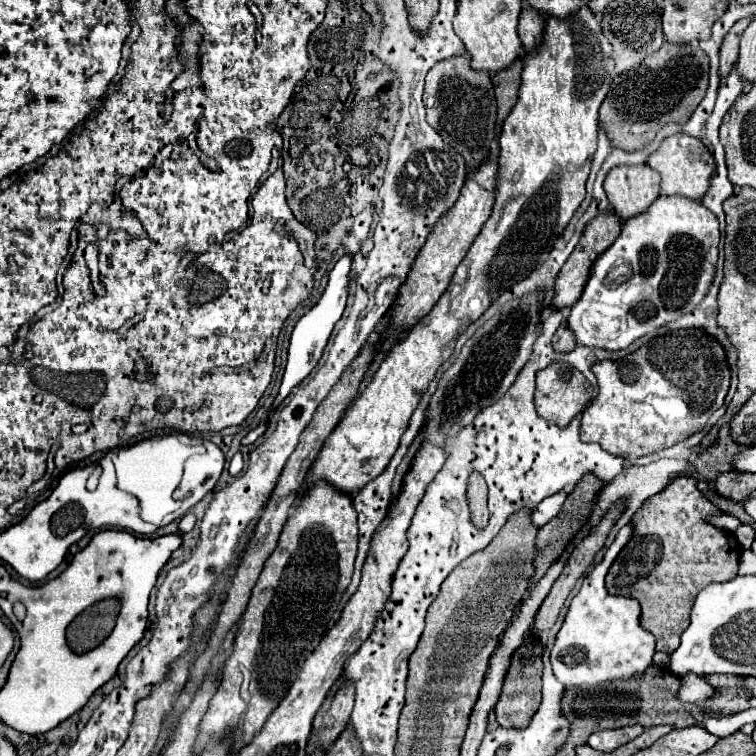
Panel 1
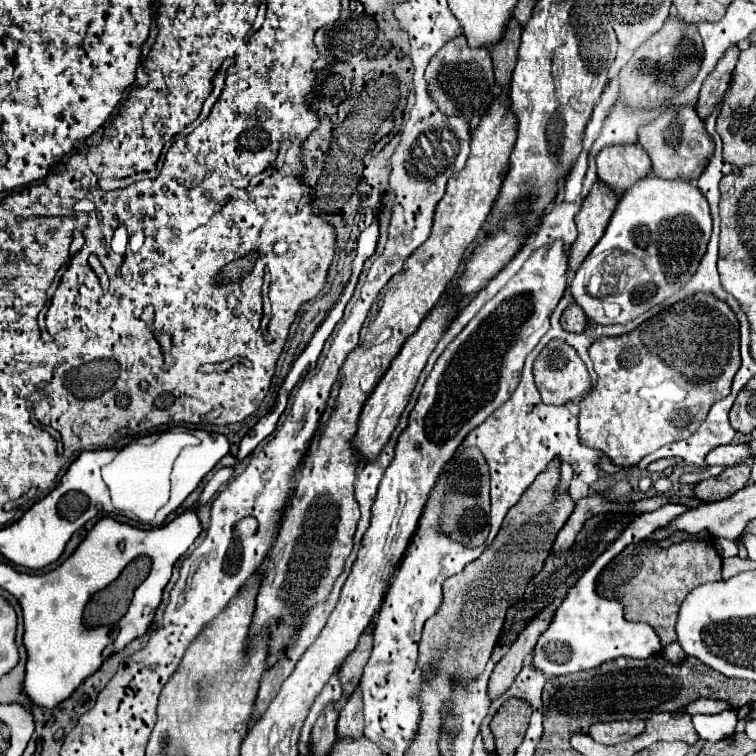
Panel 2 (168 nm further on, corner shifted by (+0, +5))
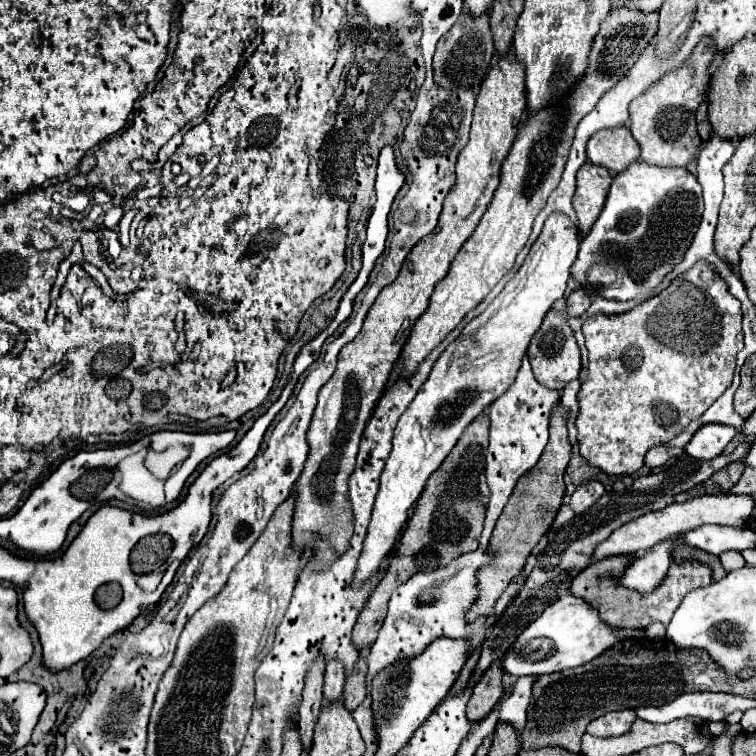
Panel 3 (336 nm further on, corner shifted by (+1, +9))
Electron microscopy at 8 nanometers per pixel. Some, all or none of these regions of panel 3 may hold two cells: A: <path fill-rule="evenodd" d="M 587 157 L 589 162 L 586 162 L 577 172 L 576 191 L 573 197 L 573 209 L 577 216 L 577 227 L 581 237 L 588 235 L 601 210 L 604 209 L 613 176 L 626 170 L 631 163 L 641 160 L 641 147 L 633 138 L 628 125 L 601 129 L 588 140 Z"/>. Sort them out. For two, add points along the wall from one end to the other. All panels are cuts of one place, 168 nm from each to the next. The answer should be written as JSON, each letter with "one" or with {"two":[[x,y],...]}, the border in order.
{"A":{"two":[[589,162],[603,166],[613,175]]}}

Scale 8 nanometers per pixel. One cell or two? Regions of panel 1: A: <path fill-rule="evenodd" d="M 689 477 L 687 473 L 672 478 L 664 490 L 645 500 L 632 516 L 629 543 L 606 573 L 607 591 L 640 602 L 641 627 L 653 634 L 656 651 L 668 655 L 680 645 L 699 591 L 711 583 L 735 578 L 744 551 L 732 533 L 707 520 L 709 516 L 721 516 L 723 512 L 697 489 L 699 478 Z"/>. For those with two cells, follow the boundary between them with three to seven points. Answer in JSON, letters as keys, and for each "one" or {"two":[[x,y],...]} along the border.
{"A":"one"}

